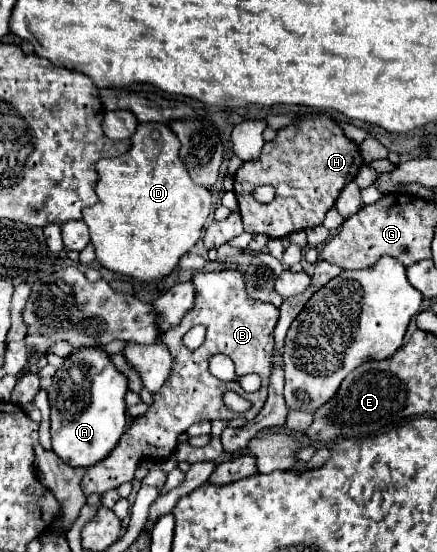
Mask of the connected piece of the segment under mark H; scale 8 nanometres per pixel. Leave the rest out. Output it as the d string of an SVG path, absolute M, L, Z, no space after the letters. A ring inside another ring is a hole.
M313 115L303 117L297 125L289 125L285 129L279 129L277 137L263 145L259 161L243 163L239 171L235 173L235 195L239 201L239 213L245 225L245 231L249 233L263 233L273 239L283 239L289 233L301 231L301 229L313 229L323 223L325 213L335 205L335 199L339 197L341 189L351 183L361 169L363 159L359 153L359 147L349 141L341 127L325 115ZM259 185L273 185L275 187L275 199L271 203L257 203L253 199L253 189Z

